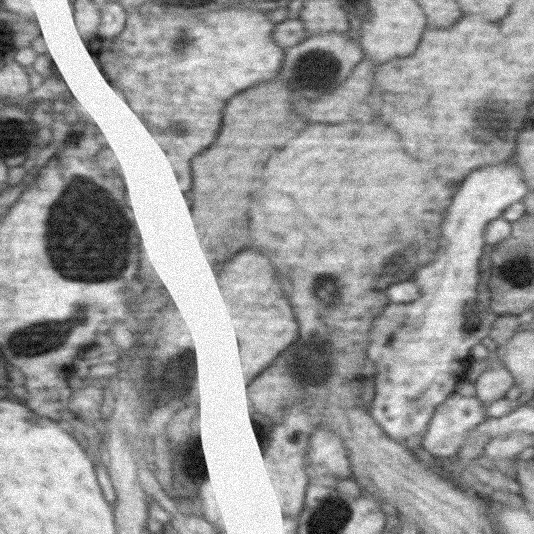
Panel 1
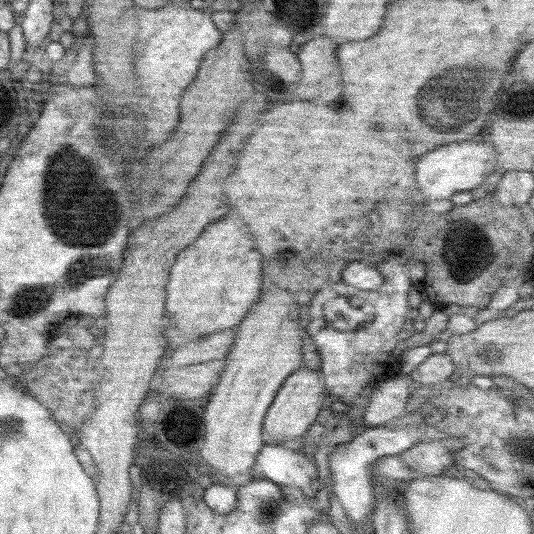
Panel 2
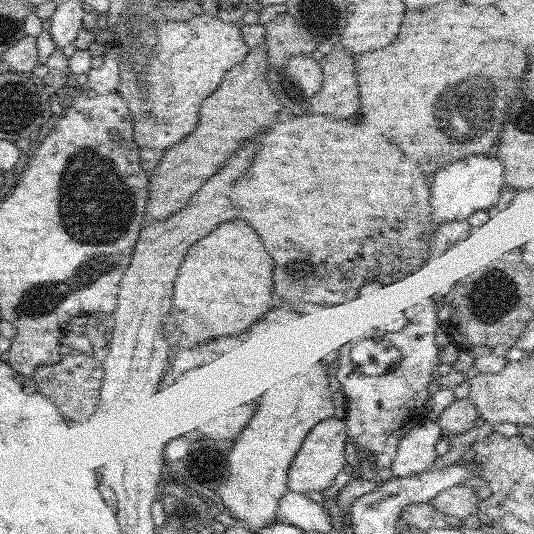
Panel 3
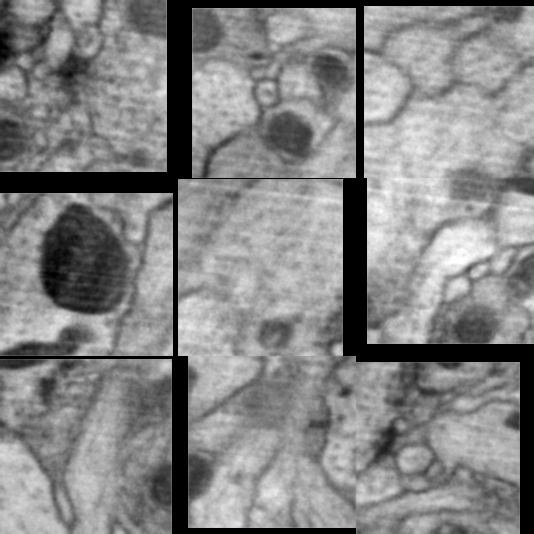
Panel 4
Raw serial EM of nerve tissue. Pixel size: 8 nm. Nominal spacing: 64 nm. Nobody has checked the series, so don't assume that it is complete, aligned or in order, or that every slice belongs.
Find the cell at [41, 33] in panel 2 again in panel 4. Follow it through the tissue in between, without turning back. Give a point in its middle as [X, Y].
[59, 48]

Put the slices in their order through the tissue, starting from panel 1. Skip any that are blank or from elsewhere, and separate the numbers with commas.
1, 4, 3, 2

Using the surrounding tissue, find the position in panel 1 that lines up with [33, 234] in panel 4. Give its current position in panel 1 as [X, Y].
[37, 209]

